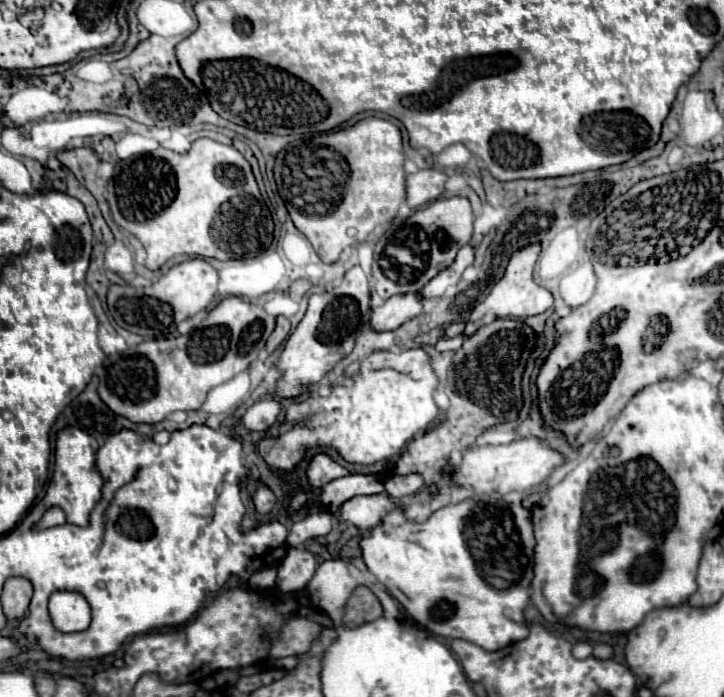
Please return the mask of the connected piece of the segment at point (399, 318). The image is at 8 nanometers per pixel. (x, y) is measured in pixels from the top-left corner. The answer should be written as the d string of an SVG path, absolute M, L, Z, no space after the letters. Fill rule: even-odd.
M420 292L392 296L390 300L386 300L384 306L380 306L380 308L374 310L370 326L374 330L378 330L378 332L396 330L404 322L420 316L422 310L424 310L424 302L426 300L420 296Z

